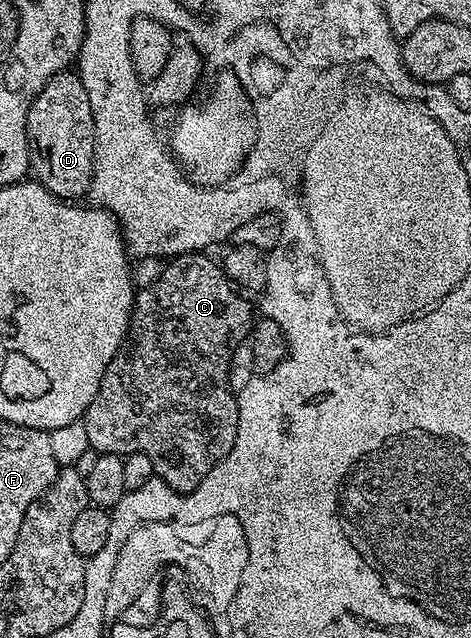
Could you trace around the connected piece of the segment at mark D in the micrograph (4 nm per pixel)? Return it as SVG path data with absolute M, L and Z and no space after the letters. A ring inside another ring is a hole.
M73 71L54 73L37 90L27 111L25 138L29 141L31 173L43 188L66 203L76 202L89 192L93 178L95 123L87 87Z

